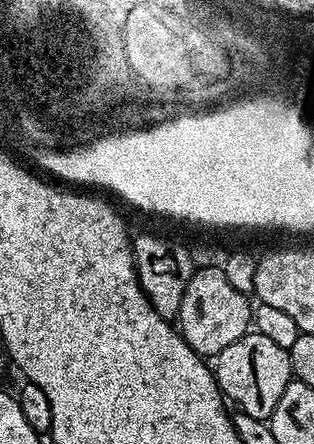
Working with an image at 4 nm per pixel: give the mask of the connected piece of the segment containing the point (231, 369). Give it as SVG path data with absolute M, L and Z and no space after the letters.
M250 330L238 342L230 342L226 350L222 350L214 358L216 381L221 392L239 411L250 414L250 418L267 420L274 414L274 406L278 406L278 398L282 398L282 390L294 378L288 350L282 346L274 346L271 338L266 338L255 330Z

